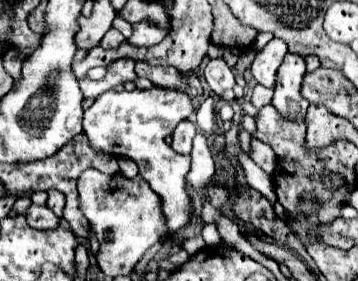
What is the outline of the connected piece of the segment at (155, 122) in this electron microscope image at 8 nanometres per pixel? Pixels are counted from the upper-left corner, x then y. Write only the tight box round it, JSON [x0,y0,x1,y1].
[83,88,193,234]

